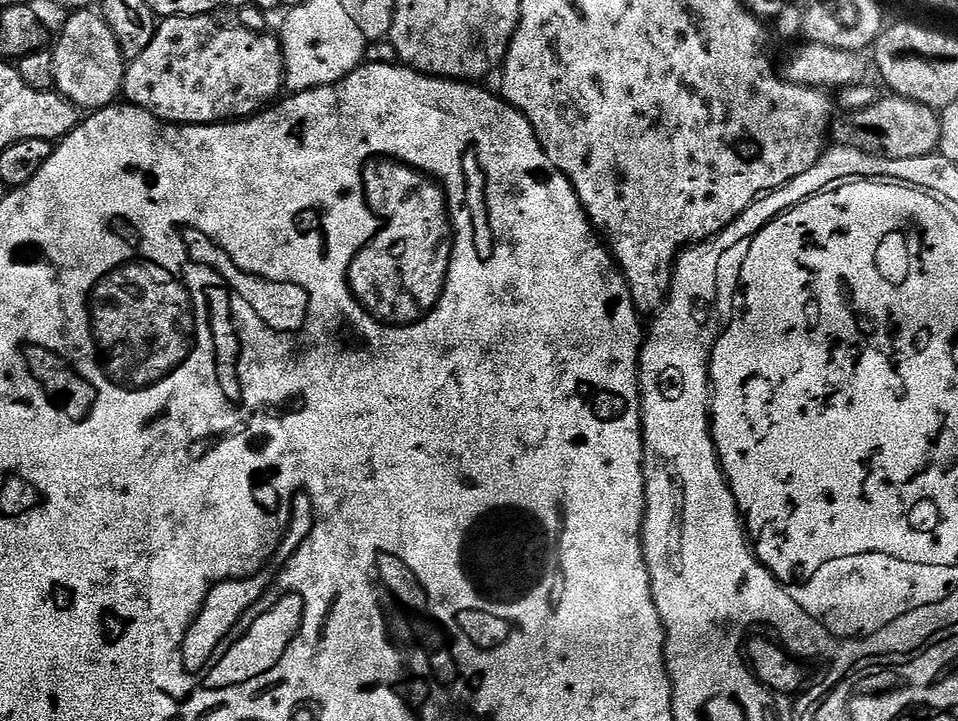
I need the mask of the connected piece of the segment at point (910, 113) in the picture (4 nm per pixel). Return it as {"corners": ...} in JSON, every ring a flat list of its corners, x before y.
{"corners":[[888,94,874,106,866,106,857,112,848,112,831,125,830,136,837,145,845,148,862,148,866,152,898,158,922,158,939,149,942,126,941,113,922,102,907,100,904,96]]}

